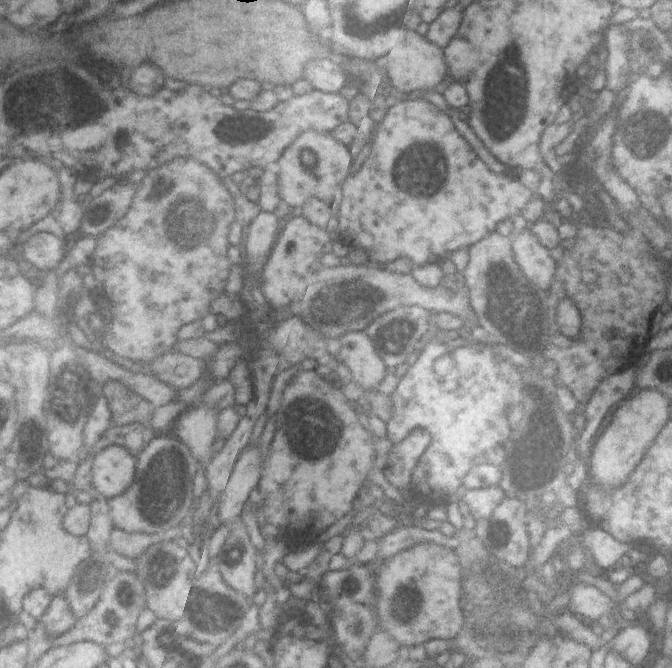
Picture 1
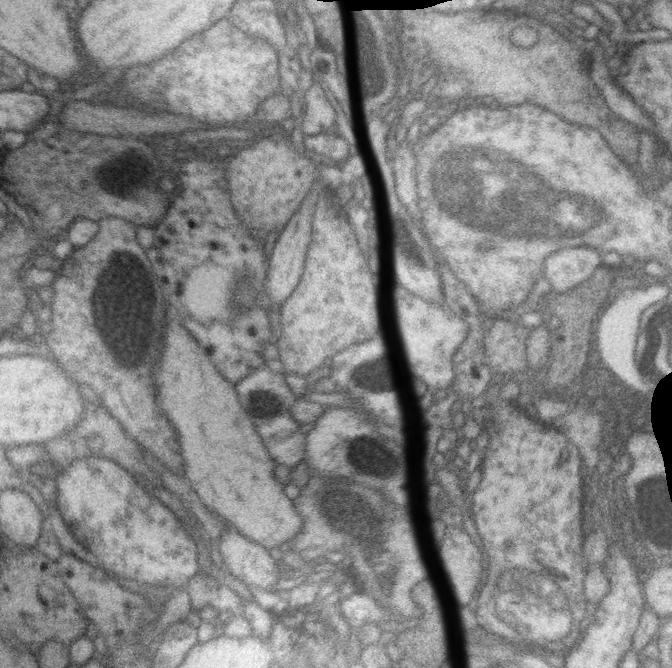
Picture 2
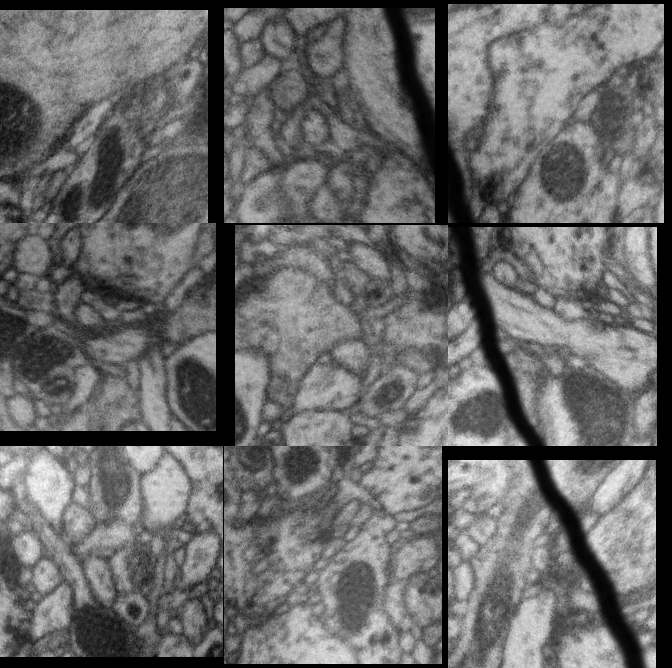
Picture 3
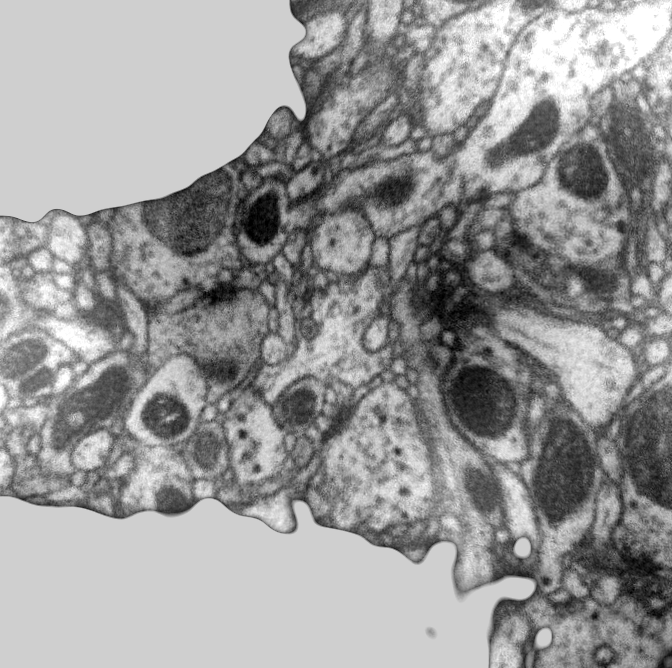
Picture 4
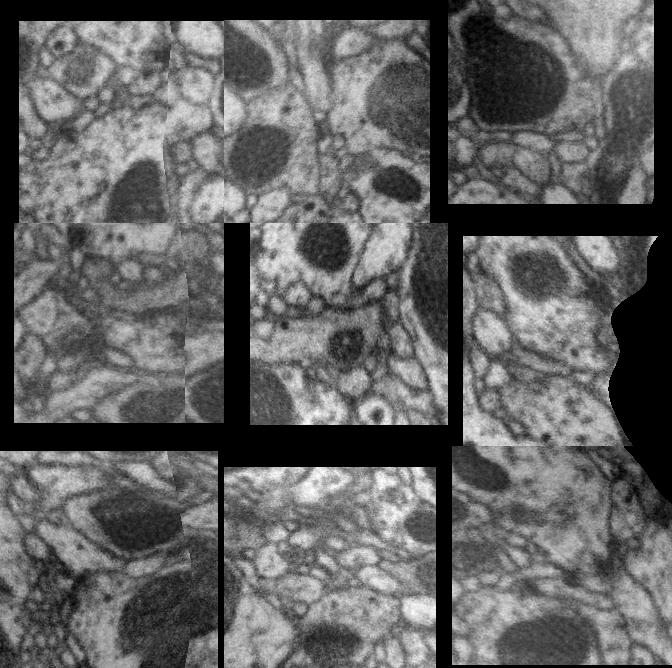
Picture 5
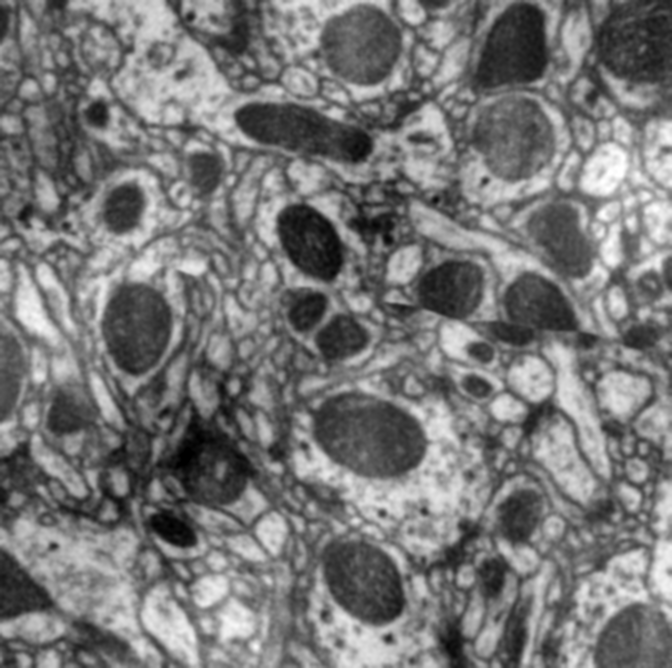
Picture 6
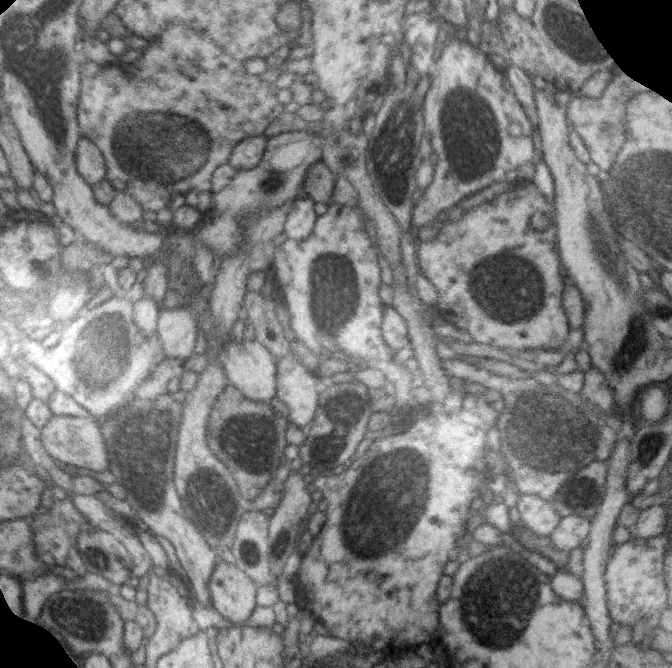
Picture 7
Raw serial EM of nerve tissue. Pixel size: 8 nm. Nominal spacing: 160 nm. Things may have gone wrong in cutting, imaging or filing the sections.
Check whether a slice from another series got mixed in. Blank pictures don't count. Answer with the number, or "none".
2

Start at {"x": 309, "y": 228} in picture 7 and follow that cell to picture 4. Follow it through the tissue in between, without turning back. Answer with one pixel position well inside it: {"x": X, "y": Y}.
{"x": 344, "y": 241}

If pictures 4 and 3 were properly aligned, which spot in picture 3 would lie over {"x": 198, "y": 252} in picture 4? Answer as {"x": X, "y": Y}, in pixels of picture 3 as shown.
{"x": 196, "y": 224}

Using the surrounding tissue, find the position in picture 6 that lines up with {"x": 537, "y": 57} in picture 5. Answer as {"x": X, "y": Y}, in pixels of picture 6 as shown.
{"x": 543, "y": 20}

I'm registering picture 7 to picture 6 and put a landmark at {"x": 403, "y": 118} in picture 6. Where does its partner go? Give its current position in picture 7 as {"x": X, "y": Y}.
{"x": 174, "y": 231}

